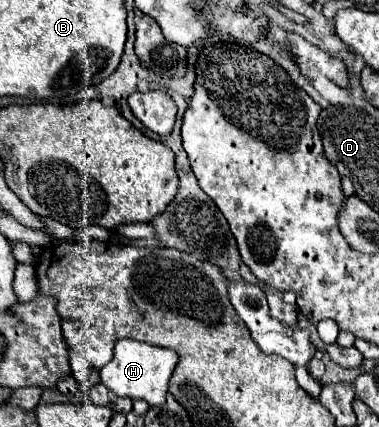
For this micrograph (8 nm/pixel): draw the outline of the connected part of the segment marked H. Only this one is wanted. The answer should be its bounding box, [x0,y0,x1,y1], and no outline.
[100,338,178,406]

